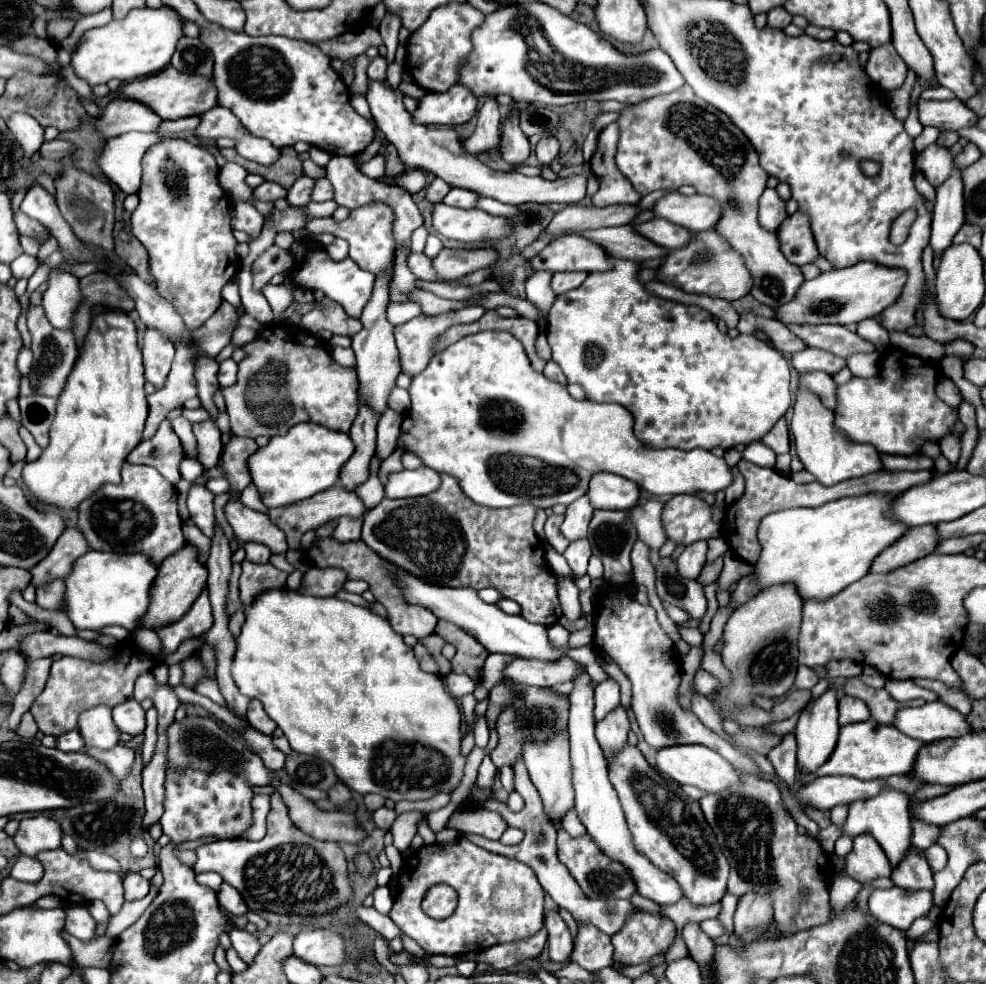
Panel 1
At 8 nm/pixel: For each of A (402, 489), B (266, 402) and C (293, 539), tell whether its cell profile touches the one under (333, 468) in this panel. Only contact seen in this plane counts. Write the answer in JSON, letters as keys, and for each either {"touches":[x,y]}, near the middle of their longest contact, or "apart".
{"A":"apart","B":{"touches":[311,422]},"C":{"touches":[303,498]}}

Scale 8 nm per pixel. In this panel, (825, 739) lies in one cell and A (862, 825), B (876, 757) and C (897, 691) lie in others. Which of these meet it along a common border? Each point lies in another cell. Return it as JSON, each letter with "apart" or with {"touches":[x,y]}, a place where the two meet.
{"A":"apart","B":{"touches":[827,759]},"C":"apart"}

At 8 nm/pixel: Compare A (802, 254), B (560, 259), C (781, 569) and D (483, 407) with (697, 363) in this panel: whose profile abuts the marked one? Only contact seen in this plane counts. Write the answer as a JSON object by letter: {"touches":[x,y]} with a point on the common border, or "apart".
{"A":"apart","B":{"touches":[604,270]},"C":"apart","D":{"touches":[637,436]}}

